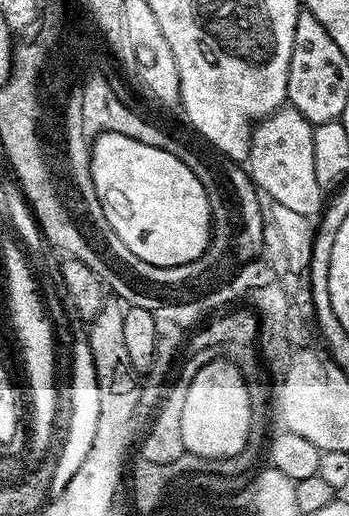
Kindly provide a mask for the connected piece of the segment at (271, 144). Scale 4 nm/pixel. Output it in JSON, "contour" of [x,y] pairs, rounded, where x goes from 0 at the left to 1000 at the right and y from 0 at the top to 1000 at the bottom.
{"contour":[[[805,207],[759,227],[722,252],[722,283],[711,295],[705,328],[736,368],[777,391],[903,422],[934,395],[931,368],[911,362],[900,339],[900,244],[854,213]]]}

